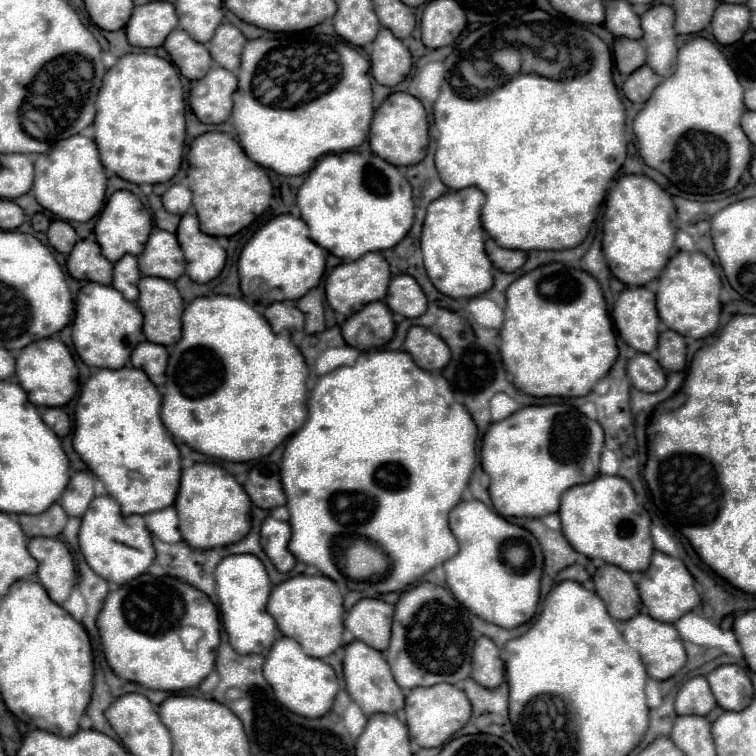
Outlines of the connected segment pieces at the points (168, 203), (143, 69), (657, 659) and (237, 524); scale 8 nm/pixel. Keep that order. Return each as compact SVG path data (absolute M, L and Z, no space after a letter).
M172 185L162 195L162 203L164 203L166 211L176 213L176 215L184 215L190 209L190 205L192 205L192 193L184 185Z
M128 53L106 71L96 99L93 139L106 169L132 183L170 181L182 163L187 109L176 67L157 55Z
M638 613L636 617L632 617L624 623L622 633L624 633L626 643L640 653L640 657L646 665L646 671L652 679L670 679L678 669L684 667L684 663L686 663L684 643L682 643L682 639L676 633L676 627L672 623L662 623L662 621L652 619L646 613Z
M196 463L182 471L180 493L176 499L182 539L194 549L212 549L238 543L250 531L250 497L234 475L216 463Z

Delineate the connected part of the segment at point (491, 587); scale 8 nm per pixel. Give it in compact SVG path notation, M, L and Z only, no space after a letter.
M460 501L450 511L450 529L460 543L456 557L444 563L452 595L480 619L504 629L528 623L538 609L544 555L536 537L488 509L482 501Z

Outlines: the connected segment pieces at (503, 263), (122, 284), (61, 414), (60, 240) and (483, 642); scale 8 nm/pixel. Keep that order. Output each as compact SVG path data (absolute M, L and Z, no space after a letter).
M488 239L486 241L486 251L488 251L488 257L490 261L506 271L506 273L512 273L516 269L520 269L524 263L526 263L526 253L524 251L516 251L516 249L504 249L500 247L494 239Z
M132 255L122 257L114 265L112 287L120 289L120 293L124 293L124 297L128 301L136 301L138 299L138 279L140 279L140 271L138 271L136 257L132 257Z
M52 407L52 409L40 409L44 423L58 435L58 437L66 437L70 433L70 419L66 415L64 409L60 407Z
M56 219L50 223L50 229L46 231L48 235L48 241L50 245L58 251L58 253L64 253L68 255L72 251L72 245L78 241L78 235L76 231L70 227L70 223L62 221L62 219Z
M480 637L474 645L472 679L486 689L496 689L504 681L504 661L500 659L500 649L488 637Z

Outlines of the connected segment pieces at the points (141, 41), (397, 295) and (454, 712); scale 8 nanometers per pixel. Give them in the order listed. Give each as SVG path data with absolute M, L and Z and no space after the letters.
M150 1L134 7L126 25L128 43L136 47L160 47L168 33L178 27L178 17L170 1Z
M396 275L390 281L388 307L404 317L420 317L426 311L426 295L412 275Z
M432 685L432 689L412 689L406 697L406 723L410 739L420 747L442 747L470 719L470 701L464 691L454 685Z

